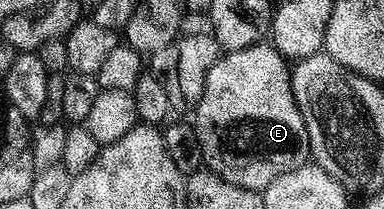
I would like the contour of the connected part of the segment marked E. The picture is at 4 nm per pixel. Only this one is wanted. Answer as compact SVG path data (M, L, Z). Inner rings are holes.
M270 43L249 45L246 49L219 56L212 71L208 71L204 95L198 100L192 118L205 168L211 173L218 173L228 179L228 183L261 191L276 179L276 175L296 171L296 167L311 160L308 131L292 95L290 70L287 58Z

